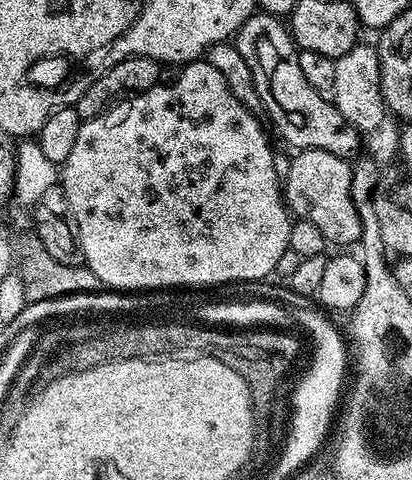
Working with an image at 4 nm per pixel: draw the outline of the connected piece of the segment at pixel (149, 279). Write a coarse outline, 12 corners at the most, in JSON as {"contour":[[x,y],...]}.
{"contour":[[207,59],[81,123],[105,289],[263,281],[293,217]]}

